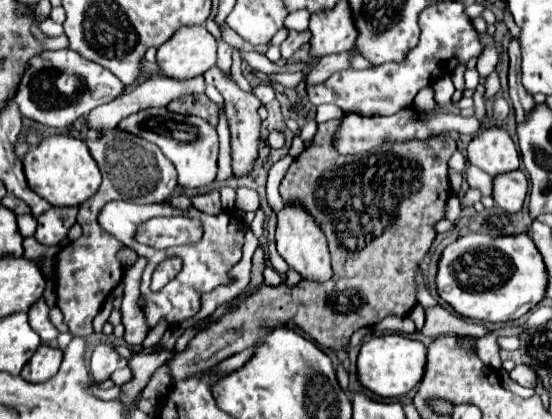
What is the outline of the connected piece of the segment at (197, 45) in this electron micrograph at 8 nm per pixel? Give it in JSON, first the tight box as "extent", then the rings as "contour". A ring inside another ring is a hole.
{"extent":[156,26,216,78],"contour":[[[182,26],[158,48],[156,62],[168,78],[194,78],[216,64],[216,46],[216,38],[204,26]]]}

